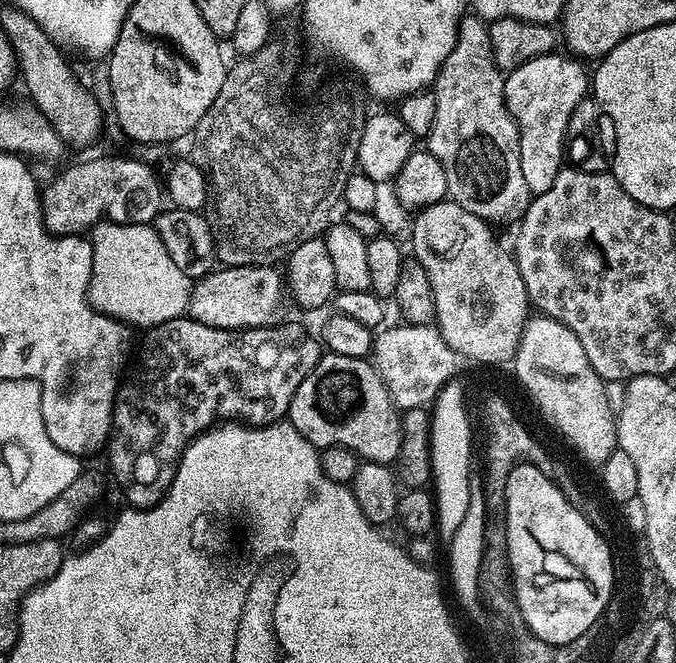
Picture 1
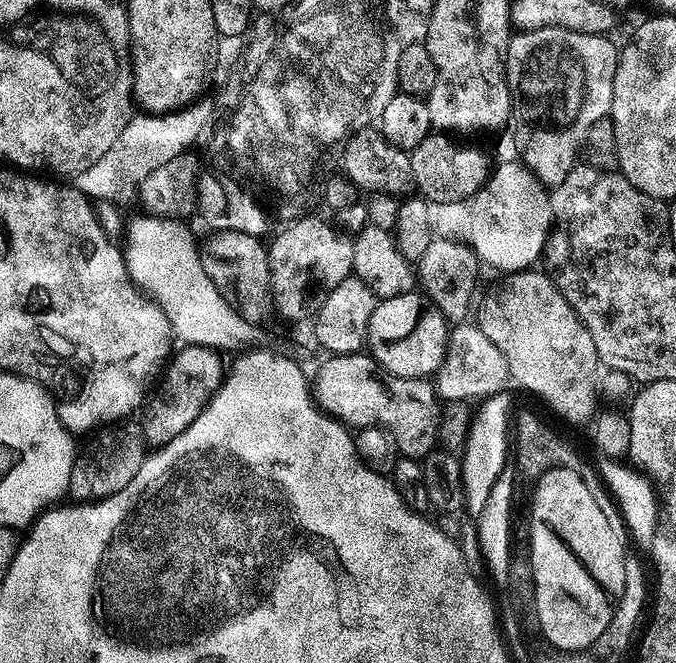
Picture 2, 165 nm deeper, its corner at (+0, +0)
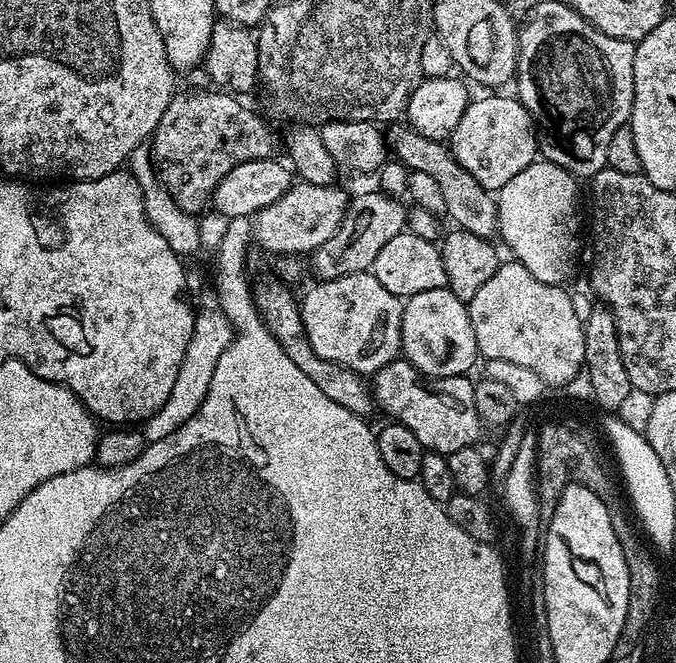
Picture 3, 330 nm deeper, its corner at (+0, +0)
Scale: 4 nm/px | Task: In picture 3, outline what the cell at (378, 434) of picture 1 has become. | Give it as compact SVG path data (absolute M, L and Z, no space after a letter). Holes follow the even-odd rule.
M403 358L391 360L386 366L377 369L370 380L372 398L377 409L385 412L395 423L414 430L414 438L422 442L425 450L441 452L448 456L454 450L473 447L480 436L482 425L478 418L478 410L474 410L474 383L467 375L462 376L424 376L410 361Z

